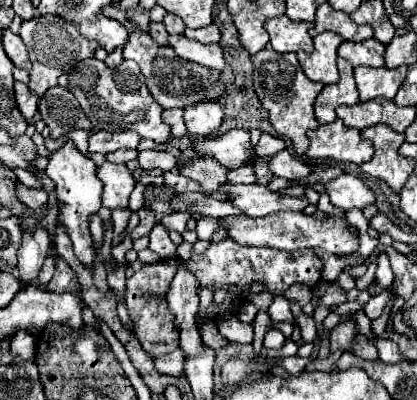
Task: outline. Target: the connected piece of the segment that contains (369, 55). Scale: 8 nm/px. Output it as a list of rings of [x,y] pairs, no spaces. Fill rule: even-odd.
[[[369,38],[369,40],[363,40],[363,42],[343,42],[339,46],[339,56],[349,60],[353,66],[383,66],[383,52],[385,52],[385,46],[375,40],[375,38]]]

